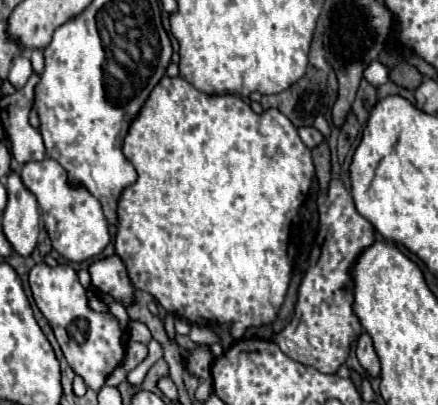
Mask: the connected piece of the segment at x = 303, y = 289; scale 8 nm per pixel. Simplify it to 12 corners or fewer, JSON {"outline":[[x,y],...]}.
{"outline":[[334,177],[318,205],[324,243],[292,321],[290,359],[336,373],[362,331],[356,259],[376,231]]}

